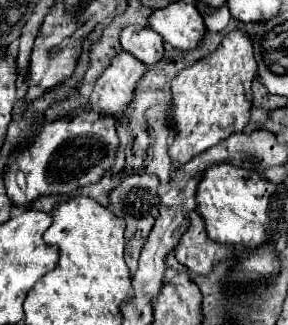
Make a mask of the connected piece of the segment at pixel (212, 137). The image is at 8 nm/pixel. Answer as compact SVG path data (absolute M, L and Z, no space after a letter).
M241 30L227 34L217 52L179 72L171 84L175 126L171 134L173 144L169 146L169 156L175 170L185 166L193 156L205 152L207 148L223 142L233 132L241 132L247 126L253 98L251 82L255 72L257 62L253 58L251 40Z

